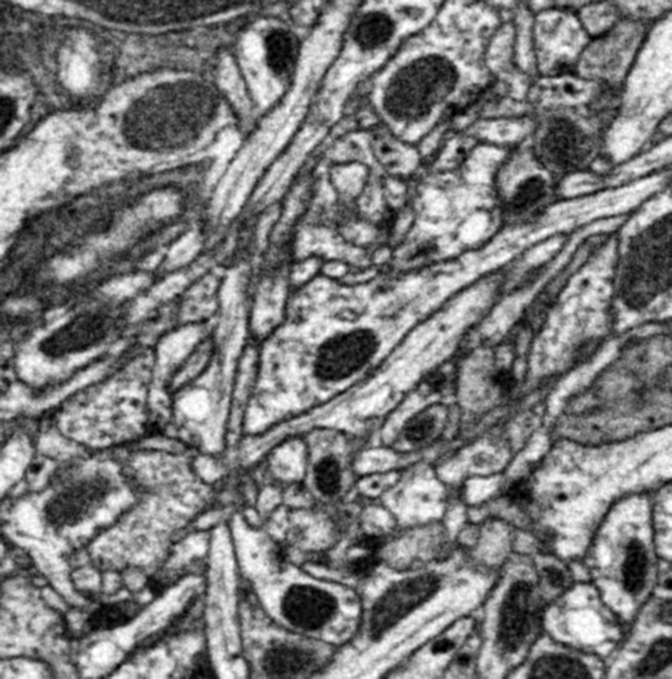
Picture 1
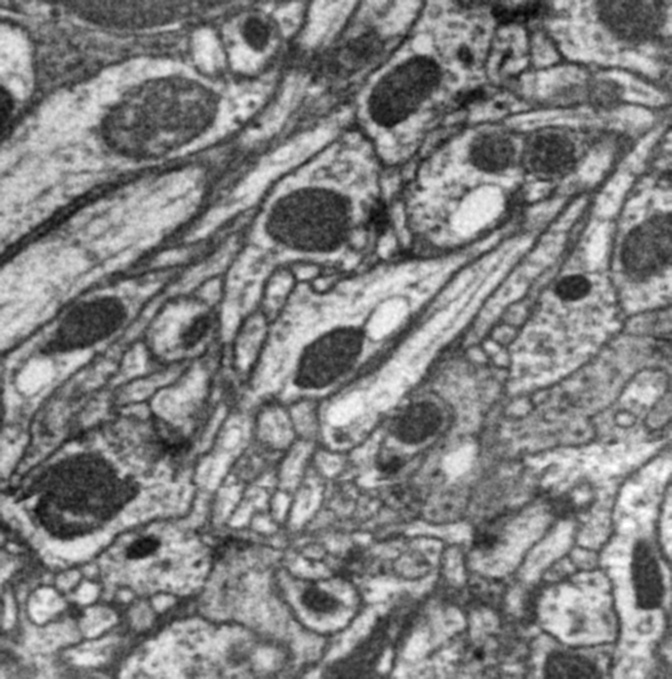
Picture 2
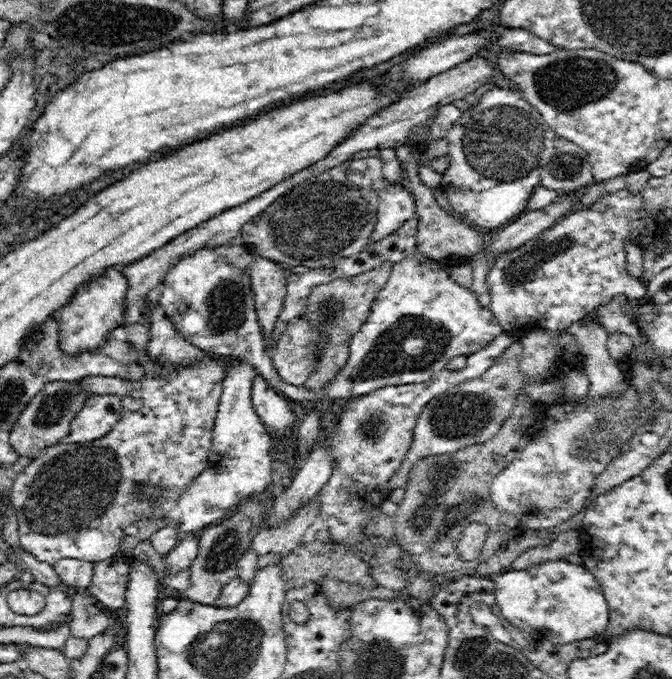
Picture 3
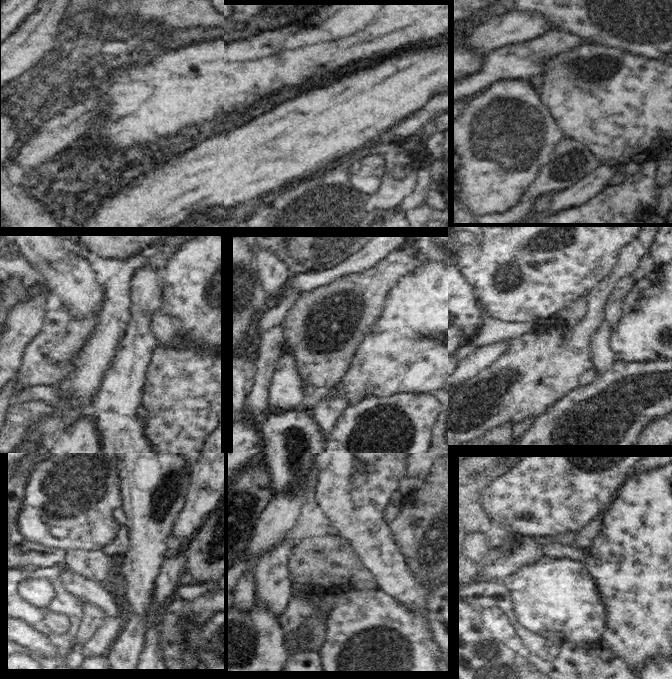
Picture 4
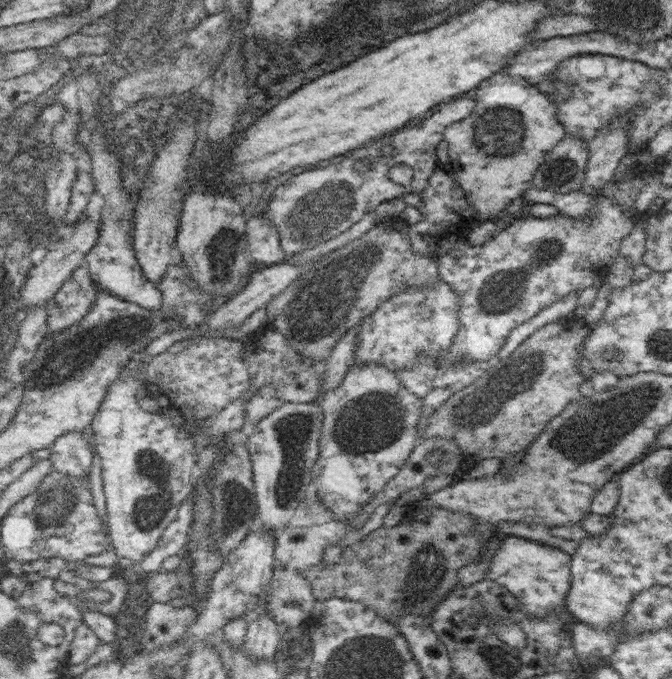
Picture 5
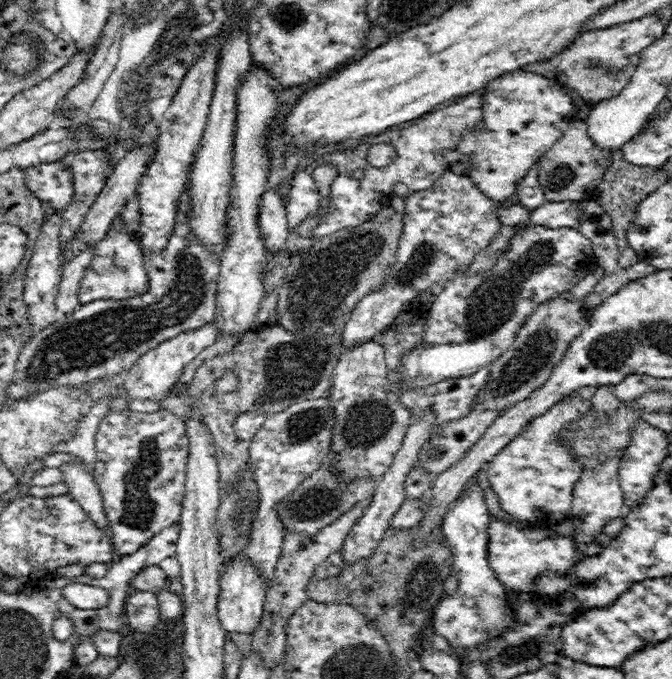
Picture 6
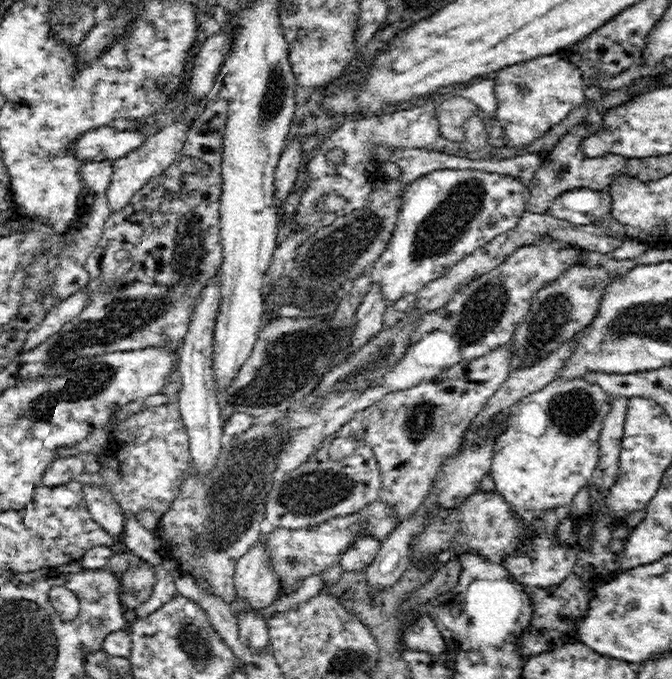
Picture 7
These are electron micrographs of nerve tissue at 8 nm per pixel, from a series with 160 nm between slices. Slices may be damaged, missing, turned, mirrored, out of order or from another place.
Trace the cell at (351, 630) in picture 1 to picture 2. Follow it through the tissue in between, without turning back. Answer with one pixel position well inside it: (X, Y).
(326, 607)

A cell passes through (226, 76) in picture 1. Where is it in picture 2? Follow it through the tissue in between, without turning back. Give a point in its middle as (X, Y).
(206, 48)

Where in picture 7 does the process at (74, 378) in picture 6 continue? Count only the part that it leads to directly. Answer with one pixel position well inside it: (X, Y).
(126, 312)

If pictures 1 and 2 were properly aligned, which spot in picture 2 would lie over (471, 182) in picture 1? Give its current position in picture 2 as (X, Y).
(459, 183)

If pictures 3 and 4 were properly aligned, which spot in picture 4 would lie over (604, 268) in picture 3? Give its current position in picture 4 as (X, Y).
(603, 260)

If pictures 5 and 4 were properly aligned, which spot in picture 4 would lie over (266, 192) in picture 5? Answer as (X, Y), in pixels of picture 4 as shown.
(266, 197)

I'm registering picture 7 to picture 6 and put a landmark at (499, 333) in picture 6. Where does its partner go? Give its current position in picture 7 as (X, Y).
(503, 323)

